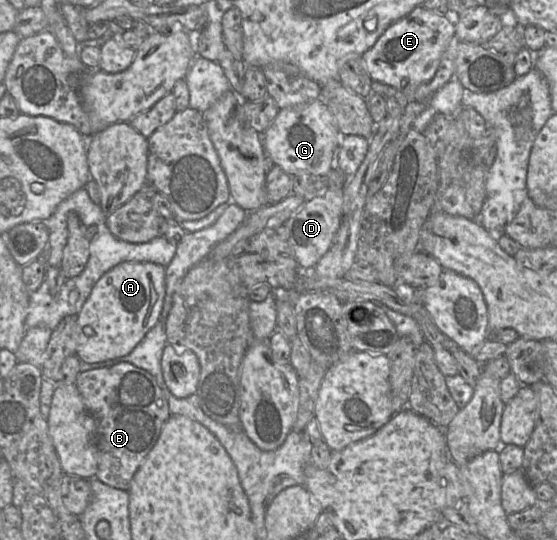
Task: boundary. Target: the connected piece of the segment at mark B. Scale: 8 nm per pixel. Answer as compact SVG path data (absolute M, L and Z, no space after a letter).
M121 362L112 367L80 372L75 385L86 409L96 420L98 462L96 477L108 486L129 490L135 474L171 416L166 396L153 375L128 362Z

